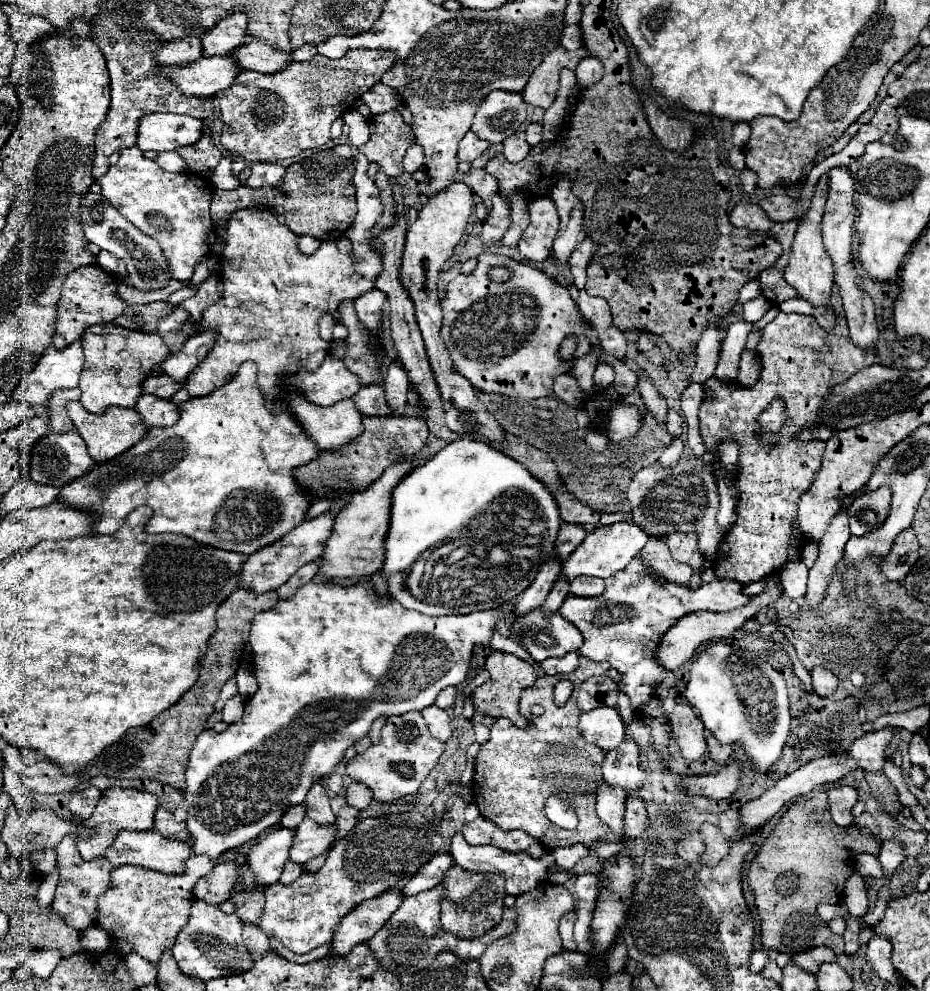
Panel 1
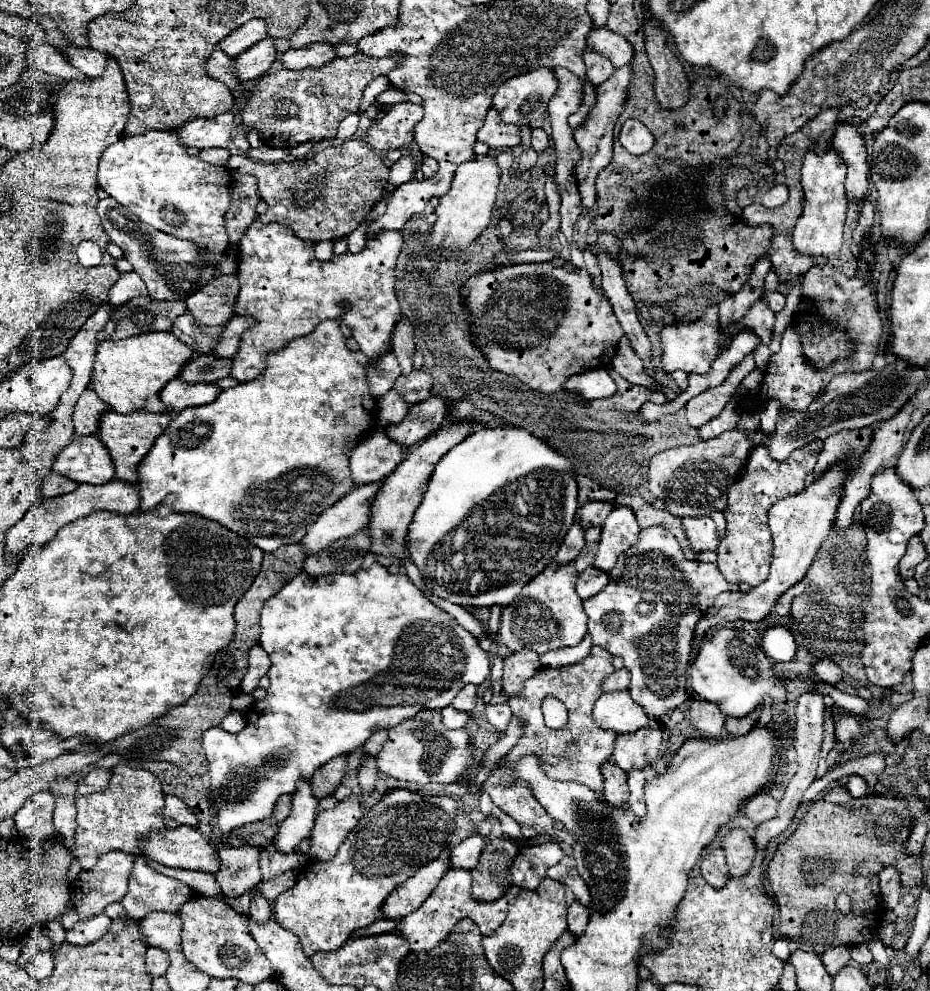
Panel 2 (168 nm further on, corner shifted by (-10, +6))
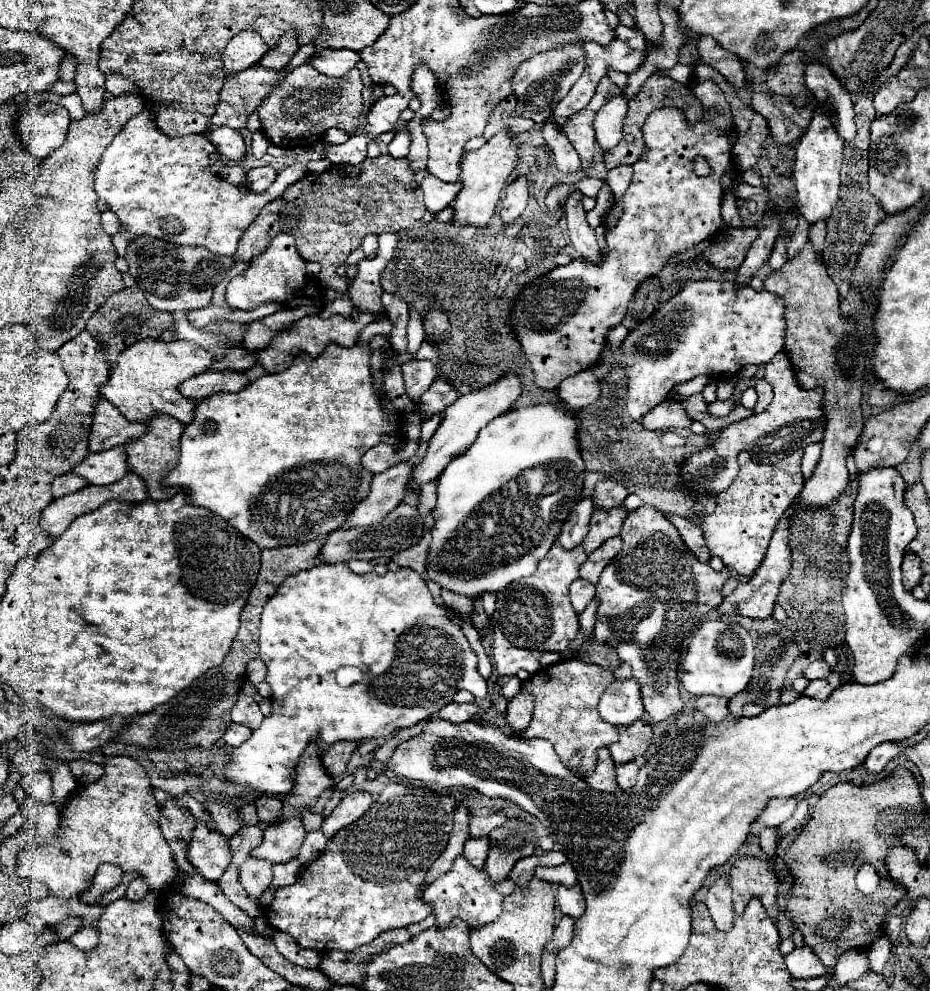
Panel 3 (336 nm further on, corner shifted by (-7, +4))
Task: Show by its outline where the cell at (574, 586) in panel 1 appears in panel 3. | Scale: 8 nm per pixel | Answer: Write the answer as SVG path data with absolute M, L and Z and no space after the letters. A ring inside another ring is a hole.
M585 579L573 581L573 585L571 585L571 603L573 603L575 613L581 613L593 597L595 597L595 587L591 583L587 583Z

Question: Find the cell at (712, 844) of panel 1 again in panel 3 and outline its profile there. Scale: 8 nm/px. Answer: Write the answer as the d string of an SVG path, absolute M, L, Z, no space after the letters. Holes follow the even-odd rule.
M741 857L731 869L731 889L735 913L741 915L749 899L757 897L765 907L767 915L777 921L779 905L777 905L777 877L769 863L761 857Z

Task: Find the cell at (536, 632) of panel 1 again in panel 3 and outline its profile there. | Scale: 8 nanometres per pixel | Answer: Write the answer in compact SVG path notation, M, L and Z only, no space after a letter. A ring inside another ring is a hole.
M555 541L553 547L549 549L549 553L537 563L537 569L529 583L515 581L507 589L501 589L497 593L497 609L491 615L491 625L493 625L493 663L501 677L505 677L505 675L511 677L519 669L527 669L531 675L535 675L541 669L539 657L543 653L561 651L569 645L571 639L577 637L579 621L577 621L577 613L573 611L573 605L569 601L569 585L575 579L579 579L579 567L585 559L587 559L587 553L581 545L575 549L565 549L563 545L559 545L559 541Z

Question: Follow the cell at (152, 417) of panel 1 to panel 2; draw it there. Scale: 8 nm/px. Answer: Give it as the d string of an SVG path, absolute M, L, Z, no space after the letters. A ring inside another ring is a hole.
M172 379L162 391L160 399L166 407L170 407L172 413L180 413L186 407L198 407L212 403L218 397L220 389L214 383L206 385L188 385L178 379Z

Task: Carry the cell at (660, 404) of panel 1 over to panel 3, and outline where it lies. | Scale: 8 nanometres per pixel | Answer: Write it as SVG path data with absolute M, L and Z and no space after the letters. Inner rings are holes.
M573 191L569 197L567 197L567 203L565 203L565 213L567 213L567 227L569 227L569 237L571 237L571 243L573 247L591 263L599 261L599 255L603 253L597 245L597 239L595 239L595 231L587 225L585 221L585 209L581 205L581 199L583 199L583 193L581 191Z

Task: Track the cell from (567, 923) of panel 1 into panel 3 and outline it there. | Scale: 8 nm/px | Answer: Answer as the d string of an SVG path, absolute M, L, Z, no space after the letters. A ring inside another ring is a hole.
M575 883L573 887L559 885L559 889L557 889L557 905L559 905L561 913L567 915L567 917L573 917L573 919L581 917L583 909L585 909L585 901L583 901L583 893L581 893L579 883Z

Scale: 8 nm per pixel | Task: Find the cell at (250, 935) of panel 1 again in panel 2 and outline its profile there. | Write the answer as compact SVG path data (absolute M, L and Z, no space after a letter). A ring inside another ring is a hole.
M256 895L250 903L250 917L256 921L256 923L266 923L270 917L272 917L272 911L270 911L270 905L268 901L262 897L262 895Z

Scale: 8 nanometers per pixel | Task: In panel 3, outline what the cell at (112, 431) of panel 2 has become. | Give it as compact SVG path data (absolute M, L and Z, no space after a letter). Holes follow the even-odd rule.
M155 415L149 423L149 433L145 433L143 437L131 441L125 445L125 451L129 455L129 469L133 473L139 473L139 477L147 483L147 491L149 491L149 499L155 499L155 501L165 501L169 497L173 497L173 489L167 489L163 485L163 479L177 467L179 463L179 439L181 439L181 433L185 429L183 423L175 421L173 417L167 417L167 415Z

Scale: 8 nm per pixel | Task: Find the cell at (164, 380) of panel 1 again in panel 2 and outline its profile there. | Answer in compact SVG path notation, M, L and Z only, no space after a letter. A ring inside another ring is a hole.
M198 355L190 363L182 367L182 375L178 375L180 381L186 383L214 383L230 373L232 359L218 359L212 355Z

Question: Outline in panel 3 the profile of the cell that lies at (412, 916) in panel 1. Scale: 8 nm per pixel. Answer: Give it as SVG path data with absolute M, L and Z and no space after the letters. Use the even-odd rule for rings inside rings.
M459 855L455 859L451 871L437 877L425 889L425 897L435 907L433 913L437 917L437 927L449 925L451 919L455 919L455 917L463 919L469 927L475 927L475 925L491 923L491 921L495 921L499 917L503 897L507 893L511 893L511 889L515 889L515 883L509 877L505 881L501 881L501 883L493 883L483 869L475 869L463 855Z

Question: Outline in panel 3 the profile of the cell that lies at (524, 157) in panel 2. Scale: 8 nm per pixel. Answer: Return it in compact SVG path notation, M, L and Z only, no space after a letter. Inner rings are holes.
M519 177L515 183L511 183L505 189L505 197L503 197L501 209L499 209L501 221L505 225L509 225L523 213L525 205L527 205L527 181L525 181L525 177Z

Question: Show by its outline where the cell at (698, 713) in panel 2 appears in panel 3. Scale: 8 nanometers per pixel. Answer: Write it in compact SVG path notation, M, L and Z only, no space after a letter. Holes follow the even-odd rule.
M703 695L703 697L697 697L697 701L695 701L695 709L703 711L713 723L719 723L719 721L723 721L723 719L727 717L727 713L729 713L727 703L729 703L727 697Z

